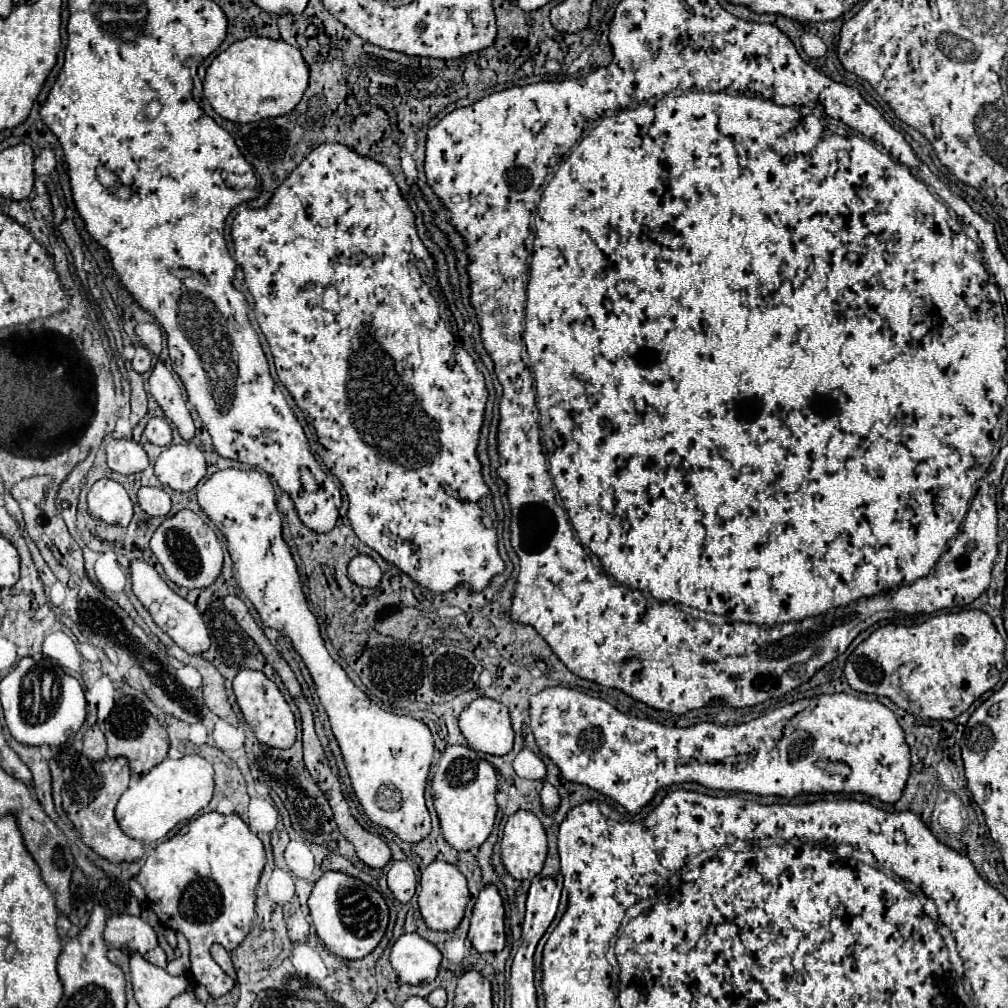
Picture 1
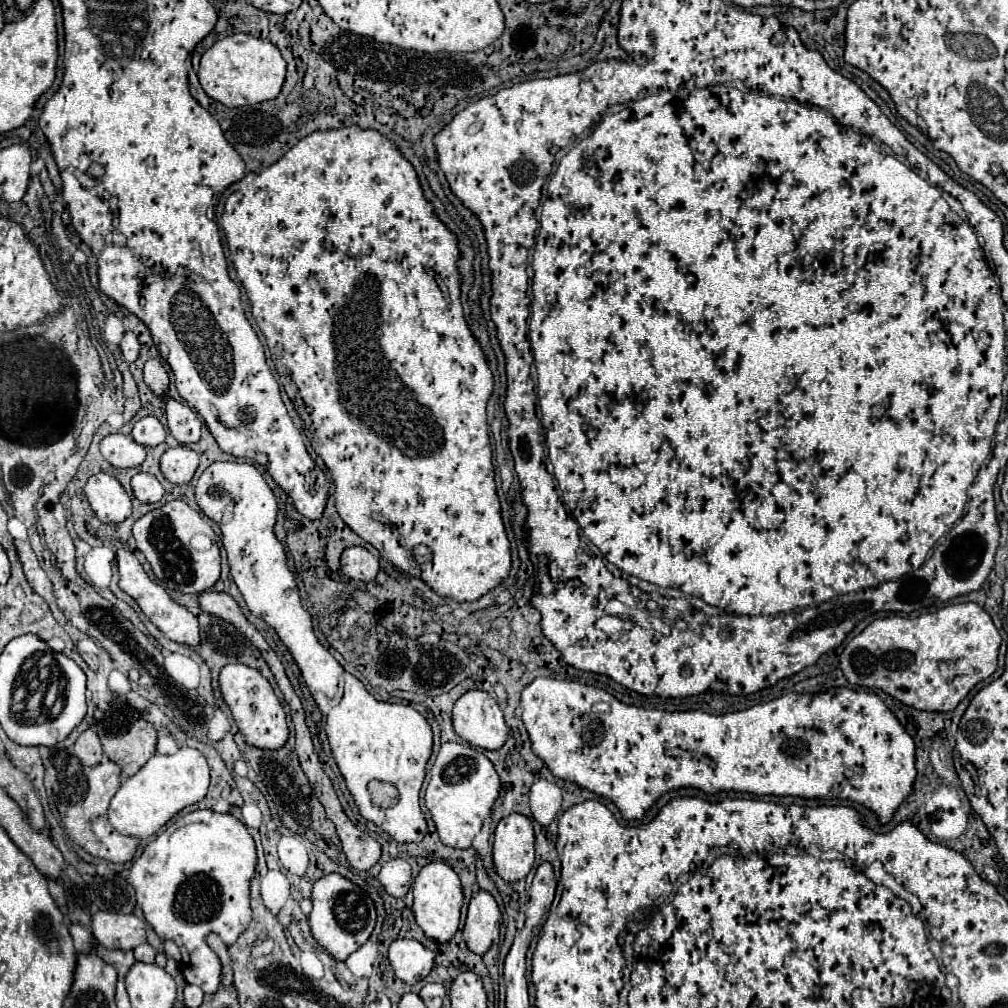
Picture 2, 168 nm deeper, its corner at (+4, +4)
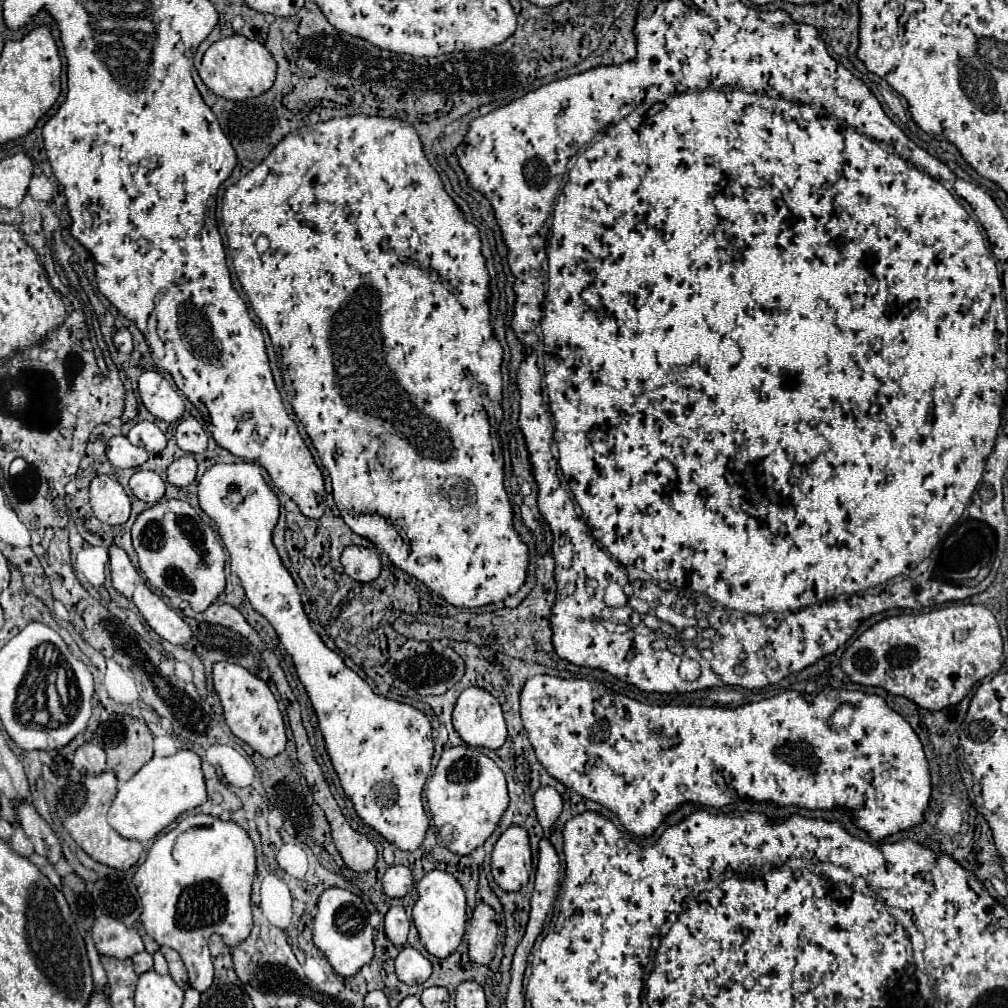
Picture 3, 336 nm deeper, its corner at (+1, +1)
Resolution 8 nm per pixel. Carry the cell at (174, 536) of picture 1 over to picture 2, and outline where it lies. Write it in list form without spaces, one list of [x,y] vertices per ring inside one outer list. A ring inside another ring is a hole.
[[[172,500],[160,508],[150,510],[134,522],[132,534],[136,538],[138,550],[146,556],[154,576],[166,590],[200,594],[212,588],[220,578],[220,548],[216,534],[212,526],[186,502]]]

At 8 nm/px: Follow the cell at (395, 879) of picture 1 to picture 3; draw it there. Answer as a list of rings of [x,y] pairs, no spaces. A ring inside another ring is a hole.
[[[393,865],[383,875],[383,891],[387,897],[405,897],[413,889],[413,875],[403,865]]]

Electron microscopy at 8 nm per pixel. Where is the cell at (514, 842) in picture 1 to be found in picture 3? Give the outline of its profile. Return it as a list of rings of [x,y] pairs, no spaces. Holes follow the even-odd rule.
[[[511,825],[493,847],[491,873],[503,891],[519,891],[531,875],[529,833],[521,825]]]

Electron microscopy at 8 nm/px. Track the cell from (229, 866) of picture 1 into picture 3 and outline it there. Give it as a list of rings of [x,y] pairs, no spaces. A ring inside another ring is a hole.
[[[187,815],[173,831],[155,839],[143,865],[133,875],[133,885],[141,895],[141,921],[147,935],[159,945],[175,949],[189,973],[189,985],[199,993],[213,983],[213,963],[207,941],[213,933],[221,935],[227,947],[235,947],[251,933],[251,883],[255,879],[255,845],[247,831],[233,821],[221,821],[211,815]]]

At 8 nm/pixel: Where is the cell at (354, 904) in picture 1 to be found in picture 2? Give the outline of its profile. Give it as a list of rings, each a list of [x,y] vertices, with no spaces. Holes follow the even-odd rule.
[[[328,874],[314,884],[312,902],[314,902],[314,910],[310,914],[312,936],[324,950],[328,950],[328,954],[334,960],[346,960],[370,938],[376,924],[374,902],[354,882],[342,878],[340,874]]]

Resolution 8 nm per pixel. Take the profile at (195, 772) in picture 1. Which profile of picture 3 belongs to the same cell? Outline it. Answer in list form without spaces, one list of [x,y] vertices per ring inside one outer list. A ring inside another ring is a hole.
[[[181,749],[171,757],[153,757],[119,787],[119,793],[109,809],[109,825],[125,839],[151,841],[181,813],[195,809],[205,801],[207,791],[201,757],[195,751]]]

